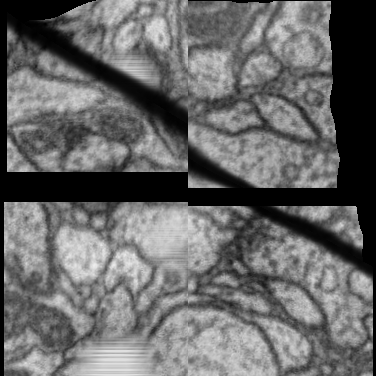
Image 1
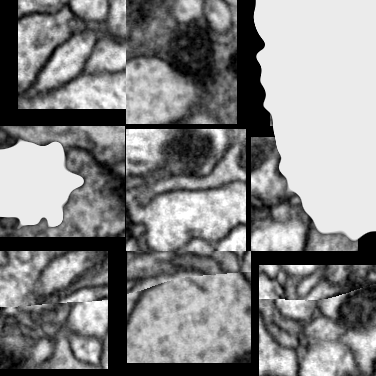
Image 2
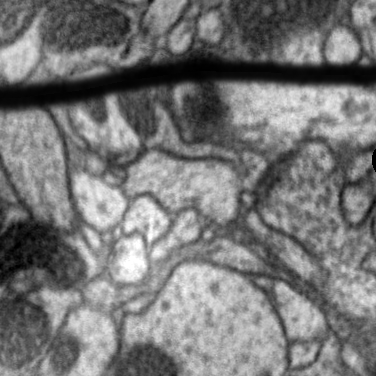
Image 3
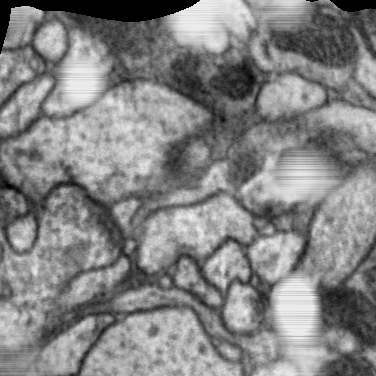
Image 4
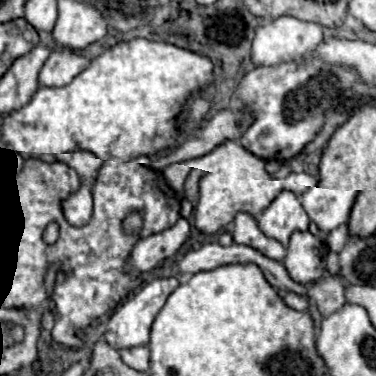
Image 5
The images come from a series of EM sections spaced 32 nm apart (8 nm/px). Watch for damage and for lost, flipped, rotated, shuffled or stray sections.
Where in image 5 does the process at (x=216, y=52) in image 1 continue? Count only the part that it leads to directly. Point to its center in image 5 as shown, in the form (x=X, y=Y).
(x=78, y=26)

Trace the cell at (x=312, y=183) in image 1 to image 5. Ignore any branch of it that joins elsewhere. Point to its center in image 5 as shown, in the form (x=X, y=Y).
(x=126, y=105)

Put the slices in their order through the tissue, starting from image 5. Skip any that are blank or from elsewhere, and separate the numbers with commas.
5, 4, 3, 2, 1

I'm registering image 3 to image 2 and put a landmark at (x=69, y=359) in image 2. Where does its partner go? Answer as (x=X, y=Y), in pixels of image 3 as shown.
(x=320, y=363)

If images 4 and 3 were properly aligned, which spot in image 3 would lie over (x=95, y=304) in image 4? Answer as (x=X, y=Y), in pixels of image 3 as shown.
(x=276, y=268)

